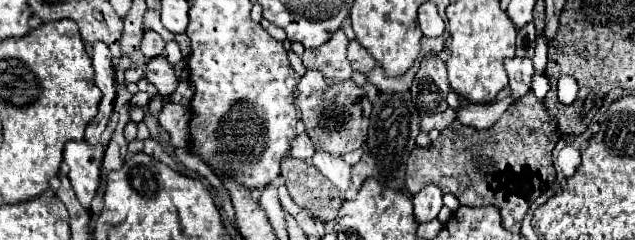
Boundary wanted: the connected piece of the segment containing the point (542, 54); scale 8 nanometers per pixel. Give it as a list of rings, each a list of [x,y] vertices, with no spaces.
[[[541,36],[537,40],[537,48],[535,48],[533,62],[534,70],[537,70],[537,72],[545,72],[545,64],[547,64],[547,44],[545,44],[545,36]]]

